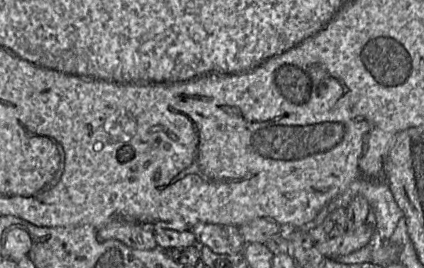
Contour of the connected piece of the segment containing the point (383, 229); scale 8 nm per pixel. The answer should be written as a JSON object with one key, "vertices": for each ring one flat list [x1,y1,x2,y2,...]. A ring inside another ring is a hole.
{"vertices":[[354,181,346,190,331,200,310,223,309,227,320,225,334,210,347,207,357,196,364,197,370,205,367,224,375,229,373,240,387,240,393,234,399,221,404,219,401,208,385,181]]}

